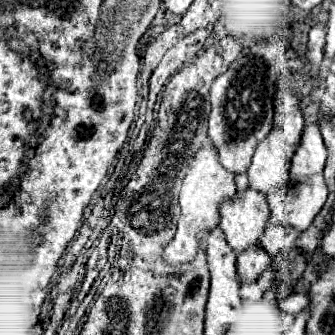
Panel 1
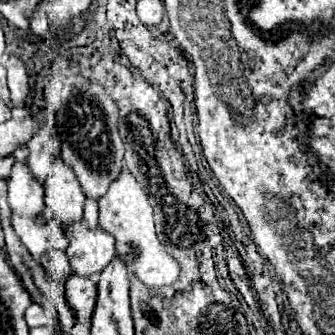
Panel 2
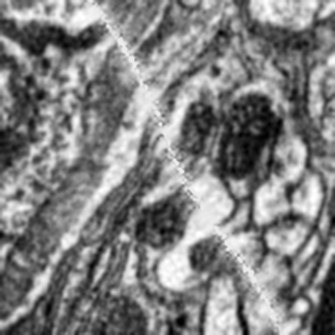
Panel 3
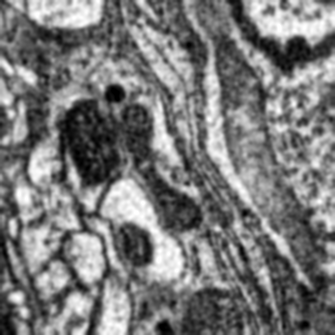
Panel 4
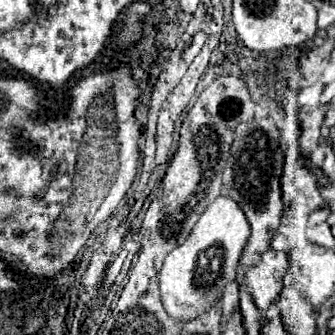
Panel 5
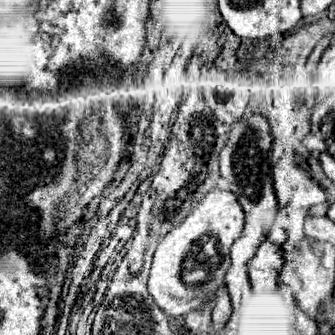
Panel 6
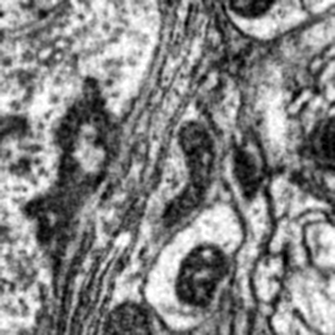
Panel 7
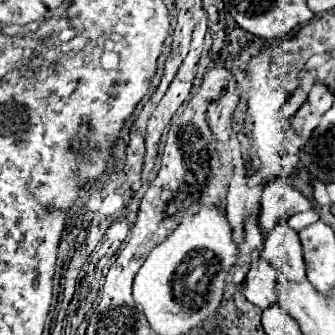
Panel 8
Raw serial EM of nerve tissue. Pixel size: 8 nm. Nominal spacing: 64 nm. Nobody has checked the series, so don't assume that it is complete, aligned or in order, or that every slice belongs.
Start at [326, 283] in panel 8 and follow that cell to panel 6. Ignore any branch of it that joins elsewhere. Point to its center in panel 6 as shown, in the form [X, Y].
[315, 229]

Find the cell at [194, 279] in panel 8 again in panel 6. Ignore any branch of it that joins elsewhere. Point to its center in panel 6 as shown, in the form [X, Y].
[189, 267]

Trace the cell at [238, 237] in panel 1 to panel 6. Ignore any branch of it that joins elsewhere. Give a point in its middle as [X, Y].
[265, 271]

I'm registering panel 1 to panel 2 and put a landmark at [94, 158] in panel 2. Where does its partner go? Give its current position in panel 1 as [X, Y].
[238, 142]

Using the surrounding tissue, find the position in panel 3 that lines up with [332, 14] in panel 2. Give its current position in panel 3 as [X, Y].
[15, 6]

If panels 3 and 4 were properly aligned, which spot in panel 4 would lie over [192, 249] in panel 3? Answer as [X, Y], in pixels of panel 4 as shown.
[146, 235]

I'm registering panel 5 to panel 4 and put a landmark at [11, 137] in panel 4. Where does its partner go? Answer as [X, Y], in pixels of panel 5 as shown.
[334, 150]

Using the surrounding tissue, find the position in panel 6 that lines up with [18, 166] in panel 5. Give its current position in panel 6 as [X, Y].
[13, 147]

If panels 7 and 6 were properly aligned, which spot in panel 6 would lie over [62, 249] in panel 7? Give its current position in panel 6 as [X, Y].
[62, 241]

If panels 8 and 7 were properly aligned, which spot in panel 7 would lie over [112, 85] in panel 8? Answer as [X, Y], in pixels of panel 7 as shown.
[113, 92]

